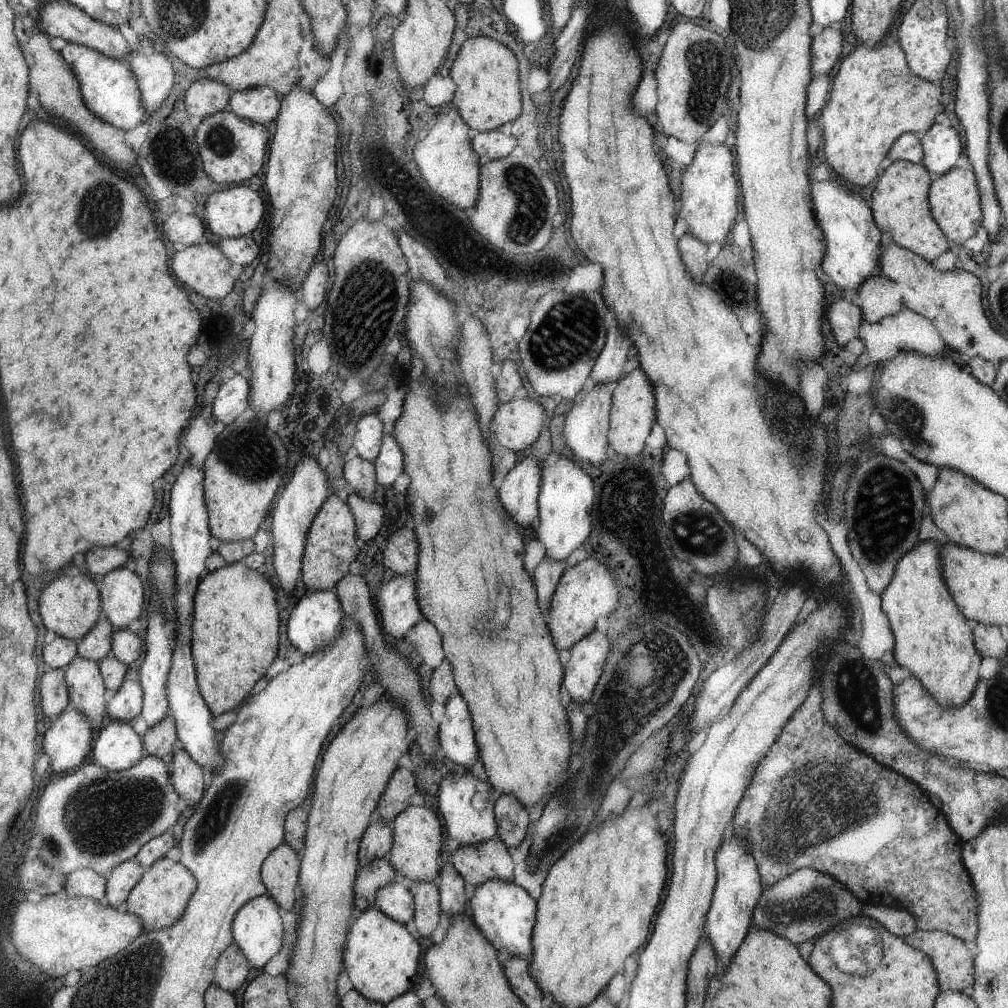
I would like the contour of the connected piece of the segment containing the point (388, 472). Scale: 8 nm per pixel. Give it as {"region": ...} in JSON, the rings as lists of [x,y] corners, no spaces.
{"region":[[[390,433],[384,436],[379,456],[373,464],[375,476],[382,486],[392,486],[402,474],[402,450]]]}

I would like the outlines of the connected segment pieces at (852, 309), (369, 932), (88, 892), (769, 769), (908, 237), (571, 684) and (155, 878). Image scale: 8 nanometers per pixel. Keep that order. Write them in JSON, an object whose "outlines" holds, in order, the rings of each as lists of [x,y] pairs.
{"outlines":[[[[844,297],[828,304],[827,318],[832,334],[842,348],[859,336],[859,329],[864,322],[863,312],[858,304],[846,302]]],[[[371,906],[362,911],[350,928],[344,954],[344,970],[357,992],[386,1006],[412,990],[412,978],[418,974],[420,954],[422,948],[414,940],[414,935],[406,930],[406,926]]],[[[79,869],[66,878],[63,894],[104,902],[106,889],[106,878],[91,869]]],[[[816,684],[816,688],[812,688],[807,700],[804,700],[802,706],[794,712],[776,743],[756,768],[751,784],[743,796],[743,801],[739,804],[734,823],[730,825],[729,830],[734,832],[735,835],[748,840],[749,850],[754,858],[758,860],[759,874],[763,877],[765,887],[778,880],[785,879],[786,876],[792,875],[800,869],[815,869],[840,881],[846,889],[850,889],[859,898],[864,906],[866,904],[887,905],[908,910],[916,918],[917,929],[922,931],[943,931],[973,948],[977,938],[976,932],[978,932],[978,926],[976,926],[976,904],[978,904],[976,902],[976,890],[972,888],[968,872],[966,872],[966,868],[962,864],[960,840],[952,832],[950,822],[943,816],[938,803],[932,801],[930,794],[926,790],[922,789],[914,781],[904,777],[902,773],[879,764],[878,761],[867,756],[862,750],[856,749],[854,745],[850,746],[846,740],[842,740],[840,734],[836,734],[834,727],[830,726],[830,723],[826,720],[823,710],[820,710],[820,704],[822,704],[822,694],[820,694],[820,688]]],[[[894,161],[881,172],[870,200],[876,225],[883,230],[888,240],[930,262],[949,250],[948,240],[934,221],[929,208],[928,192],[931,182],[932,175],[923,165]]],[[[598,630],[571,649],[571,658],[564,666],[563,688],[568,700],[584,706],[592,698],[592,690],[602,674],[608,652],[610,640]]],[[[166,857],[159,859],[144,872],[143,879],[136,884],[131,895],[127,897],[128,911],[144,920],[144,930],[158,931],[172,927],[183,919],[184,912],[195,895],[198,882],[195,876],[179,862],[173,862]]]]}

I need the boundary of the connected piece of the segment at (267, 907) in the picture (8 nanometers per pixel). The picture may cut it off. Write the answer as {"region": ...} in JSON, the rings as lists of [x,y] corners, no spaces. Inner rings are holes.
{"region":[[[268,895],[250,900],[243,908],[240,908],[232,933],[235,934],[236,945],[248,963],[255,969],[264,969],[270,959],[278,954],[284,946],[284,926],[282,926],[278,903]]]}

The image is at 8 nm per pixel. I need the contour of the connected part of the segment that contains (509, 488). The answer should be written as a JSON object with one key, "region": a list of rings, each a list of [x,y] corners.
{"region":[[[524,458],[506,474],[499,489],[500,501],[508,510],[508,515],[528,529],[534,528],[539,514],[540,463],[536,458]]]}

